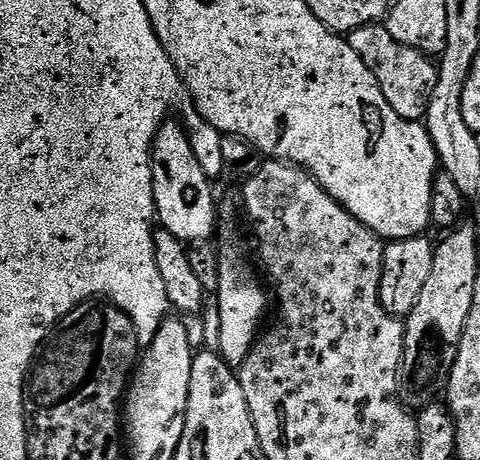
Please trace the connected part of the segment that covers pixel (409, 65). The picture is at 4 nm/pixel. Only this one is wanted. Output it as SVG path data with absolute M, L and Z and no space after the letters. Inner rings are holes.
M384 23L358 27L347 34L346 40L354 51L358 51L358 59L370 67L370 75L374 75L382 95L386 95L386 103L390 103L402 119L423 122L430 107L430 95L434 95L437 62L426 53L414 51L414 47L406 47L406 43L398 43Z

